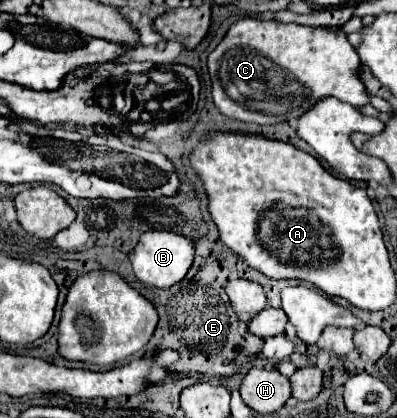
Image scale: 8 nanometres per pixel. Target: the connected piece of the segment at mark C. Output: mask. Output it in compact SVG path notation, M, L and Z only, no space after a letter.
M352 16L340 32L256 18L234 22L222 42L208 54L216 108L242 122L276 124L298 118L318 96L334 96L354 108L368 104L366 88L358 78L360 58L346 40L346 34L356 30L362 30L360 16Z

